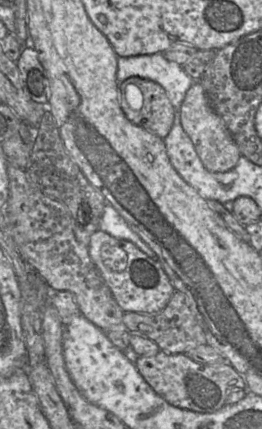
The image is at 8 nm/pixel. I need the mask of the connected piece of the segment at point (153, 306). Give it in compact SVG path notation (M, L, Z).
M95 231L88 252L115 301L124 312L155 314L164 309L175 289L158 260L148 257L132 242Z

